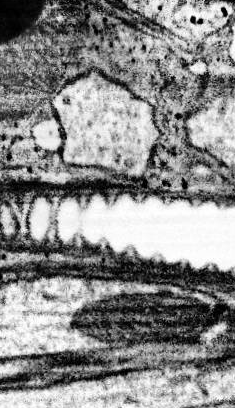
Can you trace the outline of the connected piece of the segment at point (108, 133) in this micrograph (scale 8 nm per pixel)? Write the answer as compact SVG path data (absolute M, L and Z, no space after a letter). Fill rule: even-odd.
M88 70L64 84L52 98L60 120L64 146L62 160L76 166L100 166L126 178L142 178L160 136L150 102L136 98L128 86L106 78L100 70Z

